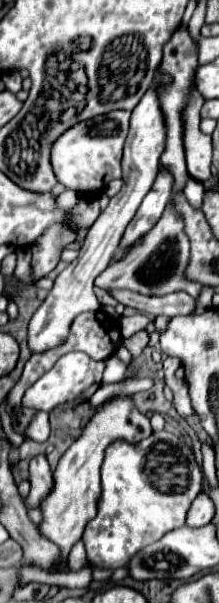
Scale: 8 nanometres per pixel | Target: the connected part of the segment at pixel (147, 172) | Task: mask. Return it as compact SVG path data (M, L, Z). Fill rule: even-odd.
M151 86L131 116L131 130L129 130L129 136L125 142L125 152L123 152L123 188L121 188L121 192L111 198L109 206L93 222L93 226L89 228L89 232L85 236L85 242L81 246L79 258L75 258L57 276L55 286L49 292L47 300L43 302L43 306L35 312L35 316L29 322L29 348L33 354L45 352L45 350L61 344L67 338L69 326L77 314L101 308L99 300L93 294L93 280L109 266L127 224L135 216L145 194L151 190L151 186L157 178L157 172L159 172L159 156L161 156L163 148L165 148L165 120L161 116L157 88Z

